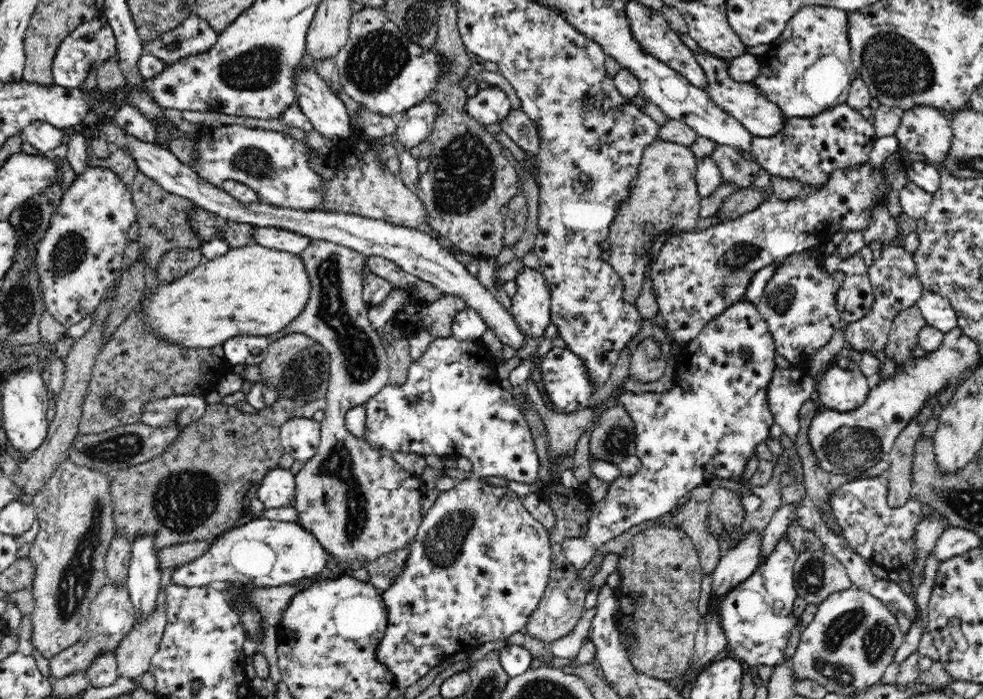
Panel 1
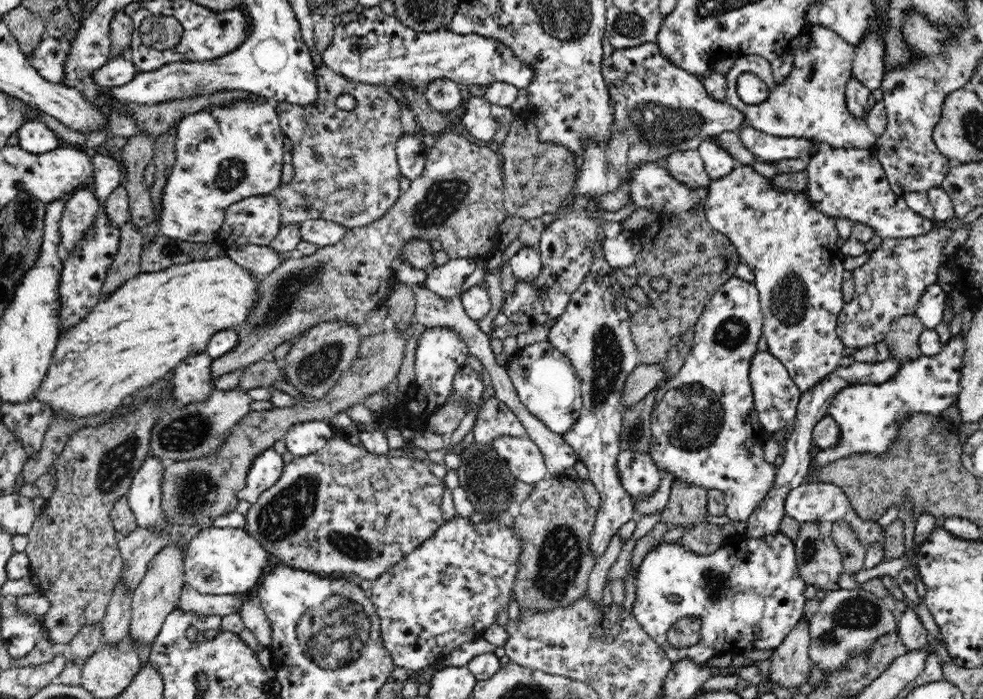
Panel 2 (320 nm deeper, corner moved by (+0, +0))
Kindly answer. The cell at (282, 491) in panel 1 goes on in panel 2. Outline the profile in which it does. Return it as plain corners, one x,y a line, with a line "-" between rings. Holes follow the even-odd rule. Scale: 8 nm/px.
274,447
260,452
252,460
252,466
248,468
244,488
236,492
238,500
246,500
246,502
254,504
264,490
274,486
274,482
280,478
285,465
282,454
278,453

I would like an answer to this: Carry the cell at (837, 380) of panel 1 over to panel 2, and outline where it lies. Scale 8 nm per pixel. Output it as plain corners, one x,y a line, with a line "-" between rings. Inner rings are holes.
962,331
952,335
942,346
942,351
935,356
920,356
910,362
901,364
900,370
890,376
882,384
859,384
843,388
834,398
829,408
828,416
838,423
840,436
838,442
830,448
815,450
815,460
819,466
826,462
846,458
852,455
865,455
872,453
881,457
892,450
895,440
899,436
905,422
914,414
939,415
957,403
957,396
960,394
961,368
963,367
964,352
966,352
965,337

